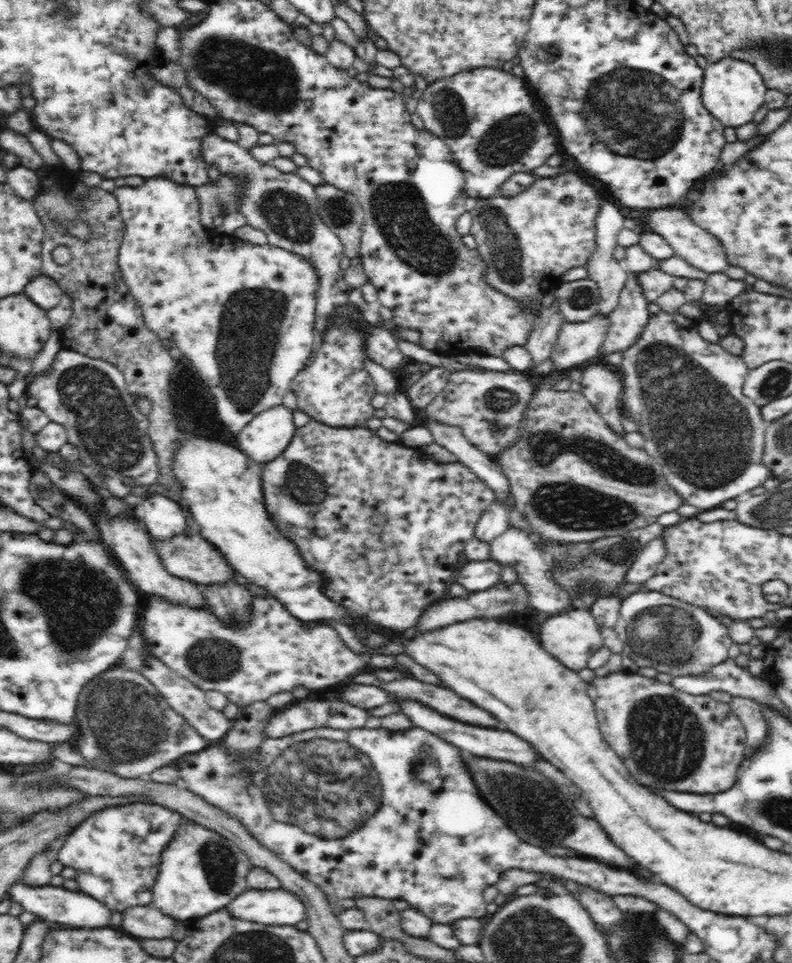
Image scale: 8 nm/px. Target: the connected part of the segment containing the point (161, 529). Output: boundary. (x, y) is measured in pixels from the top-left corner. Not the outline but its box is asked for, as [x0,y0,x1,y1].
[134,494,188,542]

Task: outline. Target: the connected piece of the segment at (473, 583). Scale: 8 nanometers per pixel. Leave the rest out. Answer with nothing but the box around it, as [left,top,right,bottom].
[455,561,502,593]

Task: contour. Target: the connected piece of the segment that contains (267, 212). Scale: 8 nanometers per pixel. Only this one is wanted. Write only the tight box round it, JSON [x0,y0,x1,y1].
[201,135,348,348]

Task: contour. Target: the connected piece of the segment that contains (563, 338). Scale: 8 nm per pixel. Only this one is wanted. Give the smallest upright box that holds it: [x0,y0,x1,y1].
[551,314,609,374]

